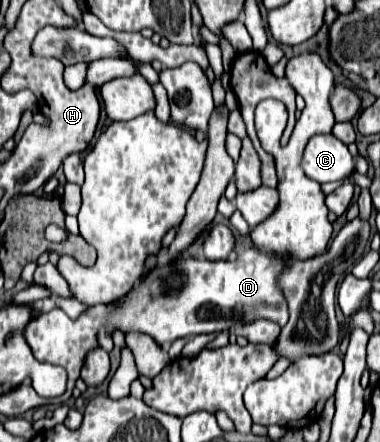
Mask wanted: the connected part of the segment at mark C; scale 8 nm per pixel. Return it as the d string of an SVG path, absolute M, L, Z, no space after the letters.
M319 134L309 140L301 166L311 180L323 184L347 180L355 170L355 160L339 138L333 134Z

